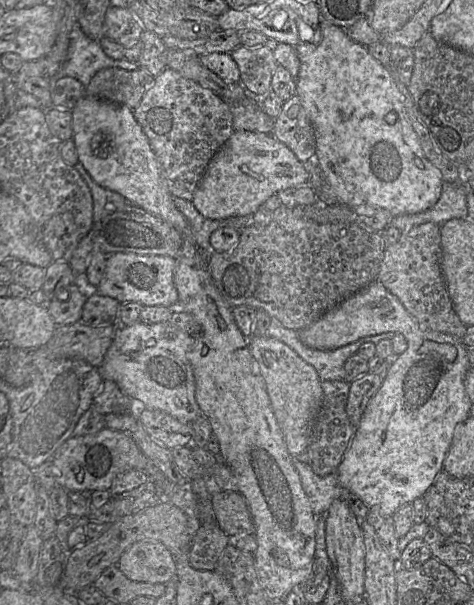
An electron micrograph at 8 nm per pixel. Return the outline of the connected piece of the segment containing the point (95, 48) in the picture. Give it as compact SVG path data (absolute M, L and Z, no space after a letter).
M79 25L70 33L70 44L66 61L60 72L50 79L70 76L78 79L86 87L94 75L103 68L118 67L125 70L135 70L139 62L123 59L112 59L103 51L100 41L88 37Z

